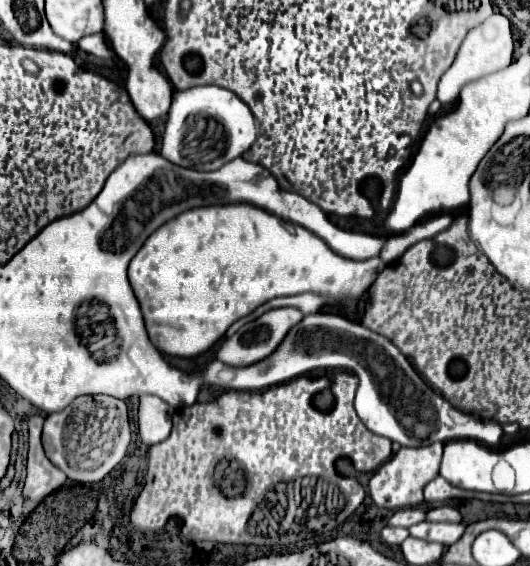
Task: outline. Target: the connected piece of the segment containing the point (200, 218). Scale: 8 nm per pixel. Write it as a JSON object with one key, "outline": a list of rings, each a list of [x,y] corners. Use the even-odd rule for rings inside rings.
{"outline":[[[230,204],[226,208],[192,208],[162,224],[132,258],[128,280],[140,302],[146,332],[154,348],[168,356],[196,358],[208,352],[236,320],[248,316],[272,298],[302,292],[360,298],[384,266],[386,262],[380,256],[362,262],[342,258],[332,252],[322,238],[304,230],[300,224],[280,220],[252,204]]]}

